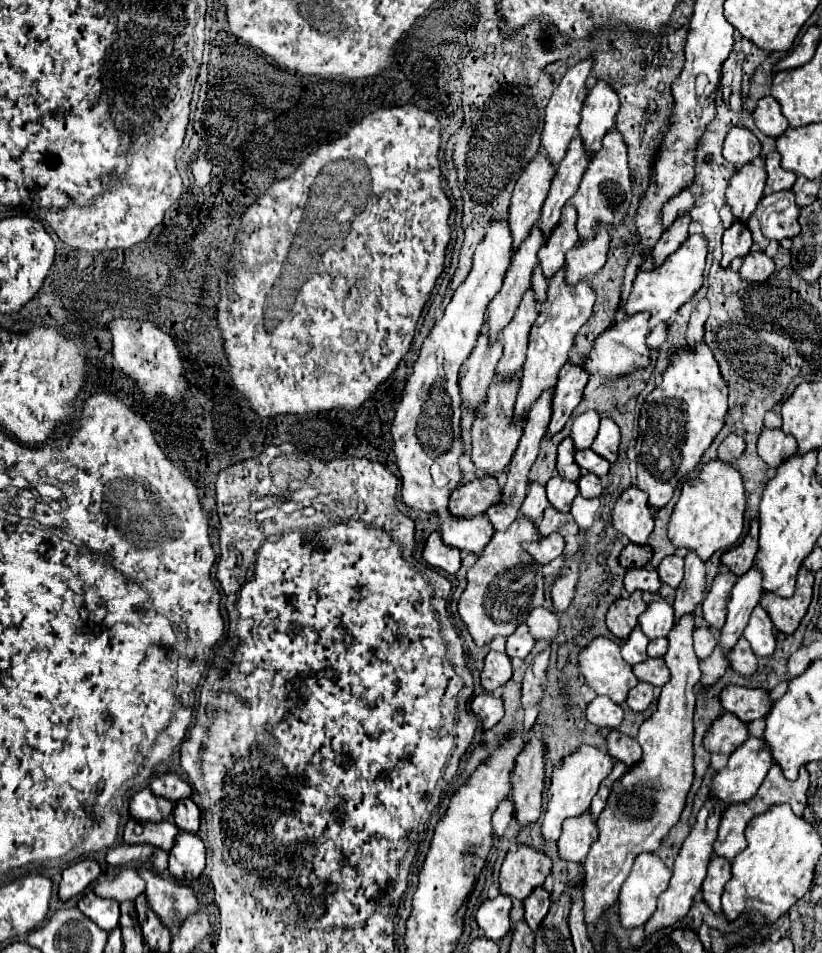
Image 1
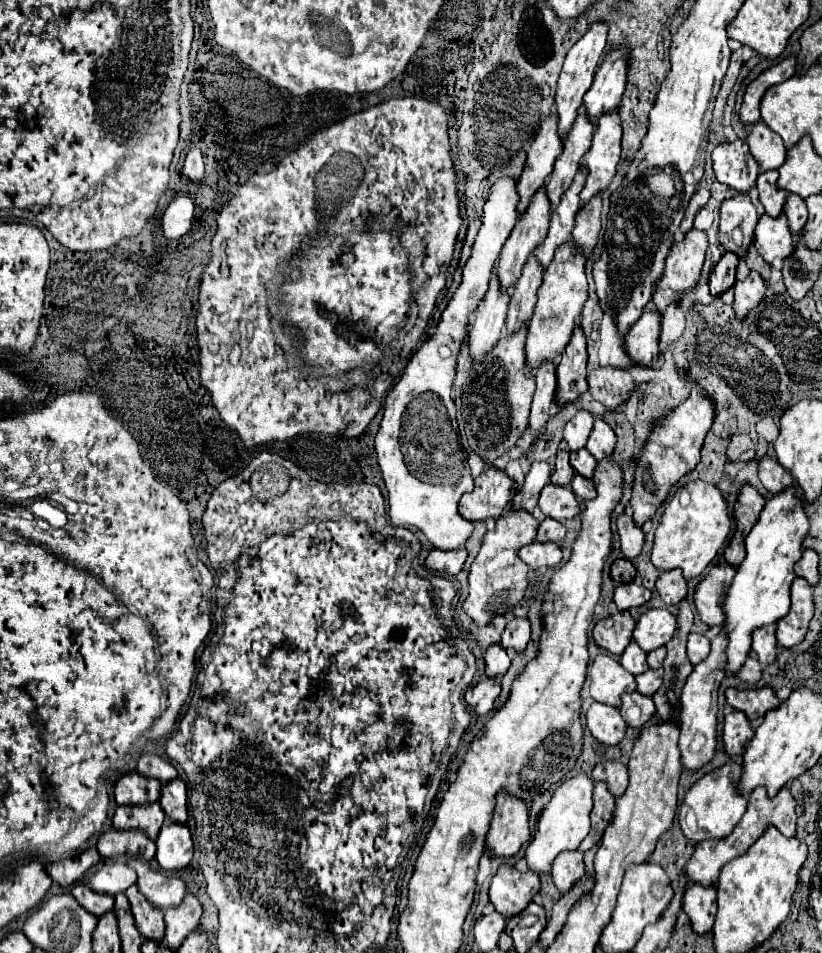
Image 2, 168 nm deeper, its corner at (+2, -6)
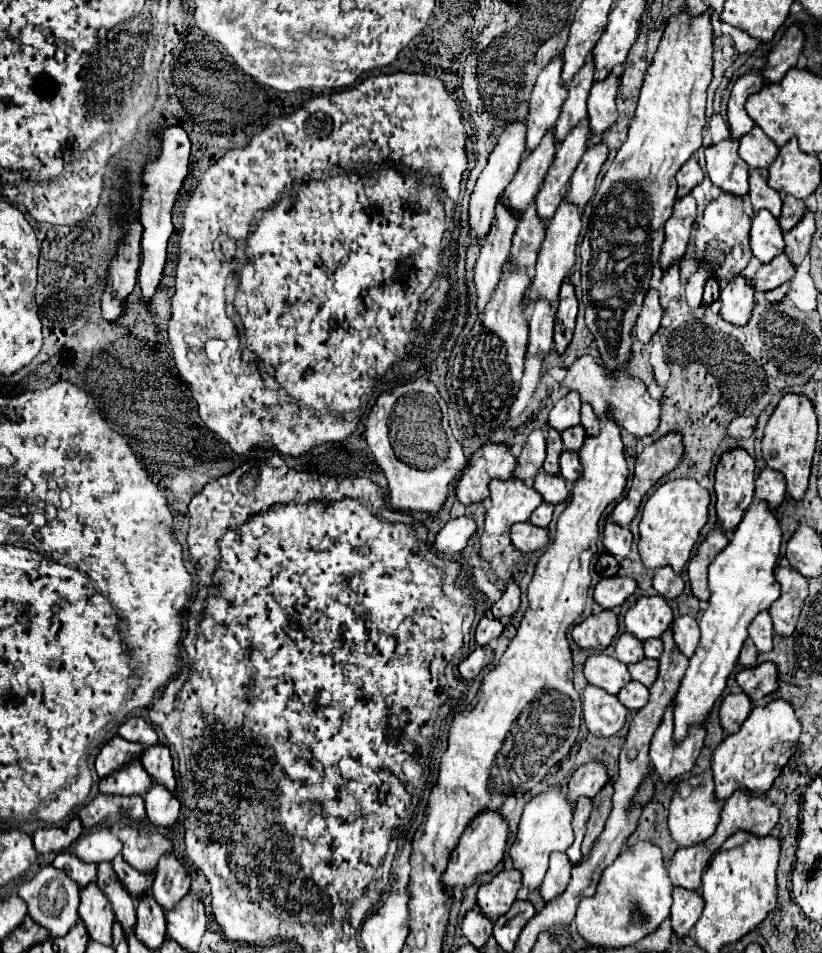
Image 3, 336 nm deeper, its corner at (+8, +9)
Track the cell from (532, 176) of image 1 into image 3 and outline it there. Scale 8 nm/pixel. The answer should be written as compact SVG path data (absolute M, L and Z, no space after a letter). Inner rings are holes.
M554 58L538 76L530 98L530 112L526 118L526 154L530 154L536 144L544 138L548 128L556 126L556 120L566 100L566 88L560 84L562 60Z

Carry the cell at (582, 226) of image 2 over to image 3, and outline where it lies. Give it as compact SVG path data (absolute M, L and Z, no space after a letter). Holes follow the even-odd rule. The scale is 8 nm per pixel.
M598 142L594 144L592 148L588 148L572 176L572 182L570 182L570 190L566 194L566 200L578 208L584 208L588 204L588 200L592 198L594 194L594 186L596 186L596 178L598 178L598 172L604 164L608 156L608 148Z

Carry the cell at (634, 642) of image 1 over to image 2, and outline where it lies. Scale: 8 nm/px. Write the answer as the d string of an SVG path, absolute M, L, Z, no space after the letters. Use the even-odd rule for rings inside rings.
M630 641L630 645L624 649L624 653L620 655L620 663L626 671L630 671L632 675L640 675L644 671L648 671L648 663L646 663L646 653L638 647L638 643Z

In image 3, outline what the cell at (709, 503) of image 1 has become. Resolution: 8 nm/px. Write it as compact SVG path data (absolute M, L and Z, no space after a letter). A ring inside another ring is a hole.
M676 478L662 484L644 504L640 522L640 556L646 568L660 568L670 564L676 574L682 572L690 560L692 548L700 538L700 530L708 522L710 492L702 488L694 478Z

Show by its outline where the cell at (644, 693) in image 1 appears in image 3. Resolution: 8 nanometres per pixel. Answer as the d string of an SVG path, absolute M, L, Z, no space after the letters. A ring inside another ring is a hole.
M628 682L620 692L618 692L618 700L628 708L628 710L640 710L646 706L648 702L648 688L640 682Z

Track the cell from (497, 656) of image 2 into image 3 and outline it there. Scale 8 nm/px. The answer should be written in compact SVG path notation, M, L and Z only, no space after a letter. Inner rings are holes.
M484 616L480 620L478 628L476 628L476 642L480 646L488 646L490 640L494 640L494 638L498 638L502 634L502 630L504 630L504 626L496 618L486 618Z

